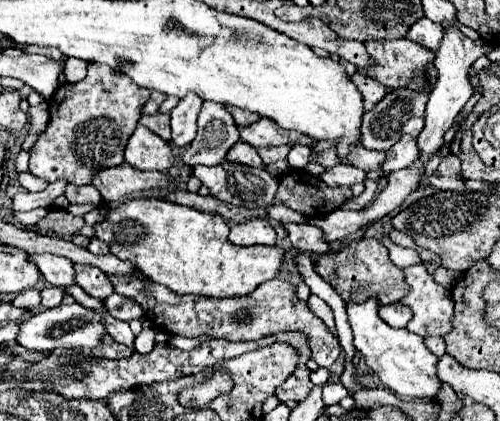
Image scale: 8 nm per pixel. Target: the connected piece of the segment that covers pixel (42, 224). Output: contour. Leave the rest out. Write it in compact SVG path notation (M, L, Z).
M49 208L47 216L41 218L35 224L35 230L39 230L41 234L51 234L51 236L61 236L61 238L71 238L75 236L81 228L83 228L83 218L71 216L67 210L63 208Z

